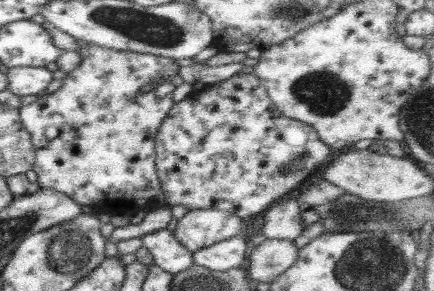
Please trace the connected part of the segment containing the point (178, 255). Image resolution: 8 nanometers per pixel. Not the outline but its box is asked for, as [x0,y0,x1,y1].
[142,228,194,274]

